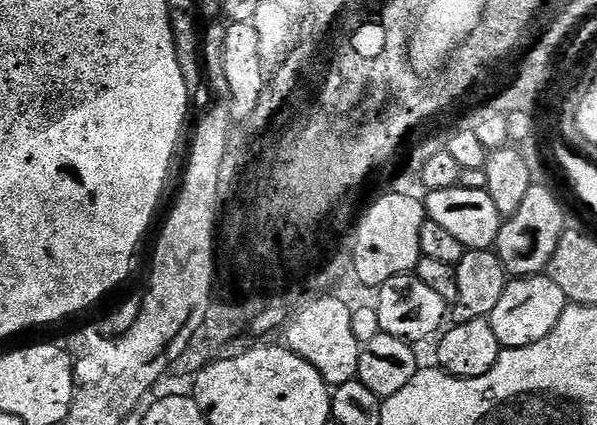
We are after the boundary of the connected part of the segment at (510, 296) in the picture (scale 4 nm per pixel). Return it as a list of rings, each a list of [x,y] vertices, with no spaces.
[[[544,273],[532,274],[529,278],[514,277],[506,281],[503,296],[488,319],[502,348],[527,348],[531,344],[539,344],[543,336],[551,336],[551,328],[559,324],[566,305],[563,288]]]

